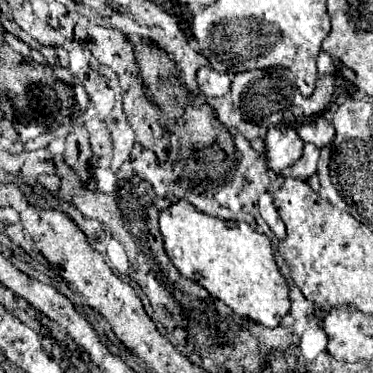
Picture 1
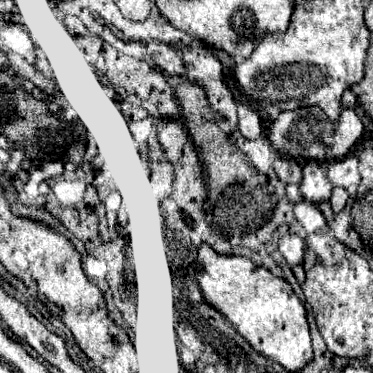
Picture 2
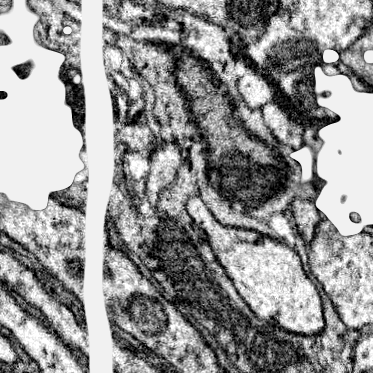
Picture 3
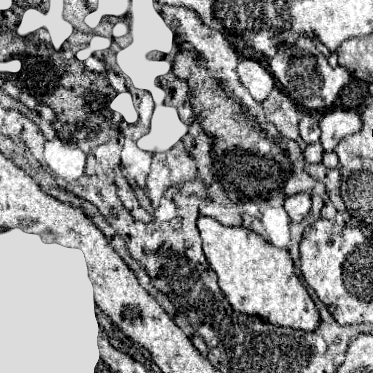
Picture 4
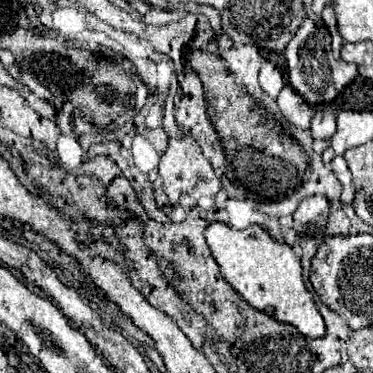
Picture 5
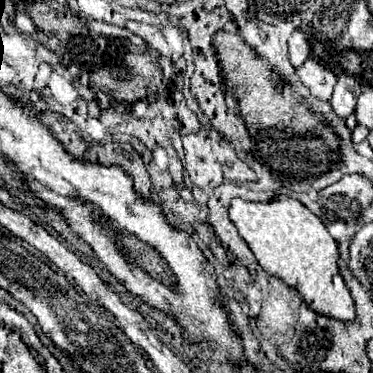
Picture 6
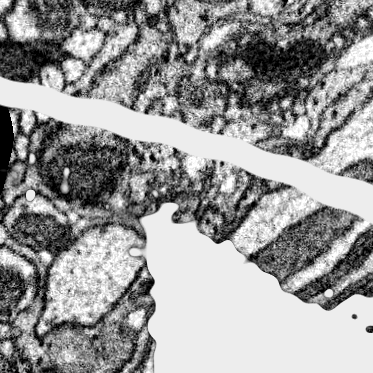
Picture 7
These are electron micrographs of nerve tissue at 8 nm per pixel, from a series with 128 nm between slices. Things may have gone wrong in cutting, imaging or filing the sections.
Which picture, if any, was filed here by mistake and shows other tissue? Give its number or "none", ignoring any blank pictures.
none

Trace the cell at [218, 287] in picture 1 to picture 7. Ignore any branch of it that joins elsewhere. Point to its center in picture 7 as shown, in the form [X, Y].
[87, 279]

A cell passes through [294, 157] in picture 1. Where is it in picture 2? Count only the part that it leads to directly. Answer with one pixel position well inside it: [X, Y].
[314, 186]

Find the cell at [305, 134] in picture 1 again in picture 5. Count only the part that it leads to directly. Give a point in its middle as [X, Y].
[355, 128]

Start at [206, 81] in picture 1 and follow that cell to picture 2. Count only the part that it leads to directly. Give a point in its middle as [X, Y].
[251, 126]

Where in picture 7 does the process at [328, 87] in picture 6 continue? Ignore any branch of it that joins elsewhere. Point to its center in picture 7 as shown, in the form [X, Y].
[72, 69]

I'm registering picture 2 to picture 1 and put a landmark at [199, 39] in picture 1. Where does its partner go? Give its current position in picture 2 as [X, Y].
[228, 84]

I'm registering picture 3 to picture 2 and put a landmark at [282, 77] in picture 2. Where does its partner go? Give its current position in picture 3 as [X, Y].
[275, 51]

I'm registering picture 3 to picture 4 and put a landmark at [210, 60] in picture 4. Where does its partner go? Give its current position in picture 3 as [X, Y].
[225, 61]

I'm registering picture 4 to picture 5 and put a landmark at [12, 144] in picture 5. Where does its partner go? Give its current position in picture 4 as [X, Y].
[6, 146]

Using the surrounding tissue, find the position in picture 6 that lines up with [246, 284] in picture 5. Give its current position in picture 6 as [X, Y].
[269, 266]

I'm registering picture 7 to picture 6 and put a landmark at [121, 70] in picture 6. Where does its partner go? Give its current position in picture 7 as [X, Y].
[273, 76]

